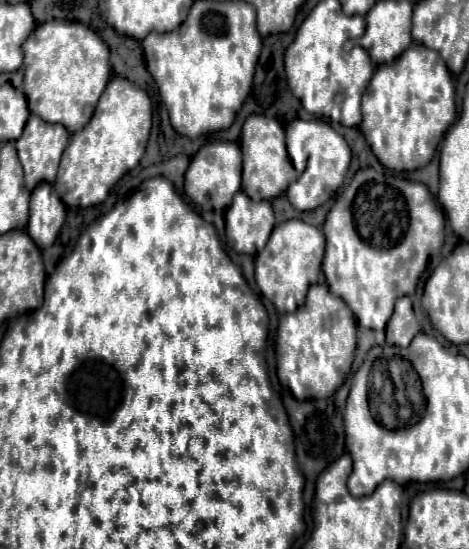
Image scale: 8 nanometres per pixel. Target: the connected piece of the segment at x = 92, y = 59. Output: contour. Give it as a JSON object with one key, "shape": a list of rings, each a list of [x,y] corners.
{"shape":[[[52,20],[36,26],[36,30],[24,42],[22,52],[24,52],[24,68],[26,68],[24,94],[28,98],[30,112],[44,118],[46,122],[58,122],[66,126],[70,134],[82,130],[86,122],[92,118],[96,102],[110,78],[110,50],[104,44],[104,40],[82,22]]]}

